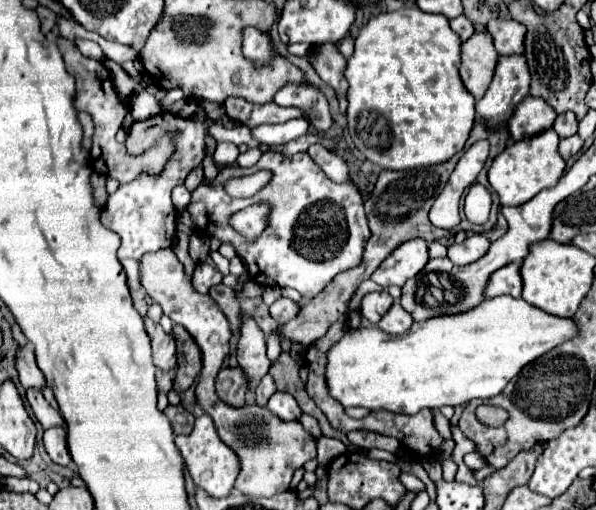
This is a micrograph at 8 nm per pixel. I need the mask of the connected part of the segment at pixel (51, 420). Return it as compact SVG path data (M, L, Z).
M27 390L27 400L31 404L31 410L33 410L35 418L41 422L41 426L45 430L53 428L53 426L65 426L63 416L45 402L45 398L43 398L43 394L39 390Z

